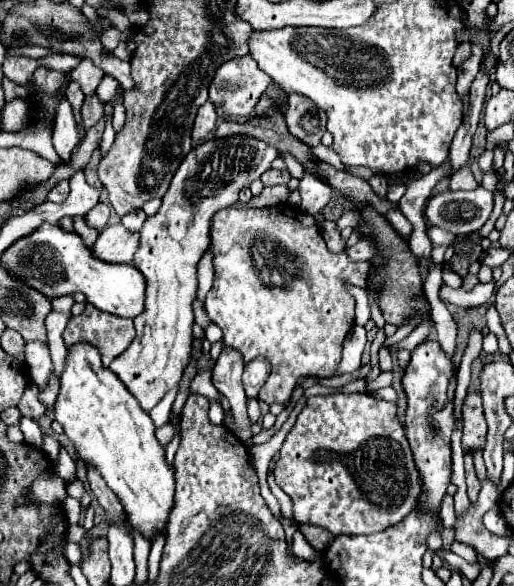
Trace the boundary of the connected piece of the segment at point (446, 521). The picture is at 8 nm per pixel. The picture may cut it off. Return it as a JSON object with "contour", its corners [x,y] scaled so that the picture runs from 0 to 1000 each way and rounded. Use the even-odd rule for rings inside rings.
{"contour":[[[870,843],[858,857],[858,884],[862,884],[862,898],[877,901],[881,887],[885,887],[885,870],[881,870],[881,850]]]}

